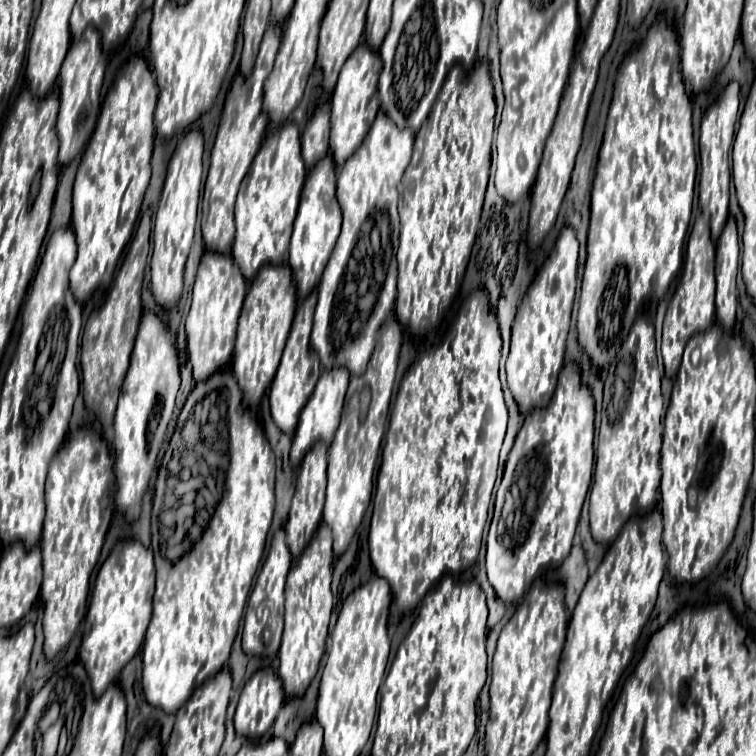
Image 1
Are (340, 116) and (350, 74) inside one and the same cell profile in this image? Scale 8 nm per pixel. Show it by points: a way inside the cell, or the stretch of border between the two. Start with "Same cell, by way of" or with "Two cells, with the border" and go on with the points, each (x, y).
Same cell, by way of (339, 113)

